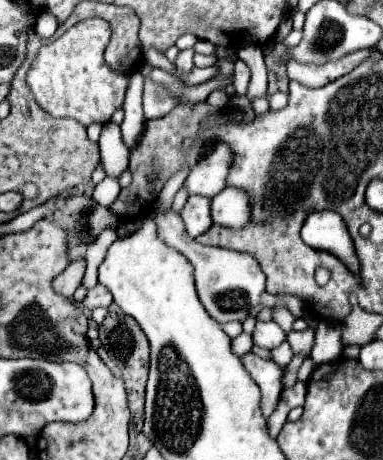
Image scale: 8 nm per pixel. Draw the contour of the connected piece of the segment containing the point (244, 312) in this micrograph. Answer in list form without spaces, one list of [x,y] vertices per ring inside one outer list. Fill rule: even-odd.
[[[155,212],[151,214],[153,220],[159,226],[159,236],[179,250],[195,268],[195,288],[199,294],[201,304],[209,312],[213,320],[219,324],[231,322],[231,320],[245,320],[249,316],[249,310],[255,308],[261,300],[261,294],[265,292],[265,274],[259,268],[259,262],[245,252],[229,250],[229,248],[213,248],[213,246],[199,246],[195,240],[191,240],[183,228],[183,220],[175,212]]]

